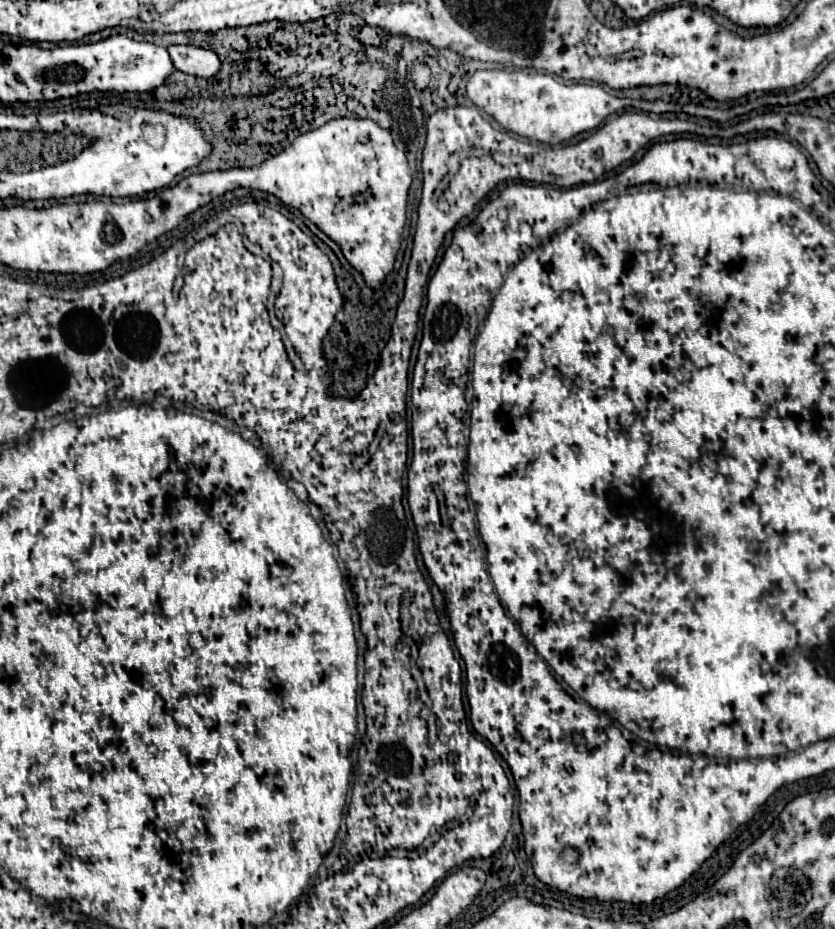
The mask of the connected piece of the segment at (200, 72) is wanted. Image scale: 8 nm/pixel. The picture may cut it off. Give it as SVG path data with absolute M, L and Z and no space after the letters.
M171 45L169 55L173 65L193 77L213 77L221 71L221 61L215 51L193 45Z

